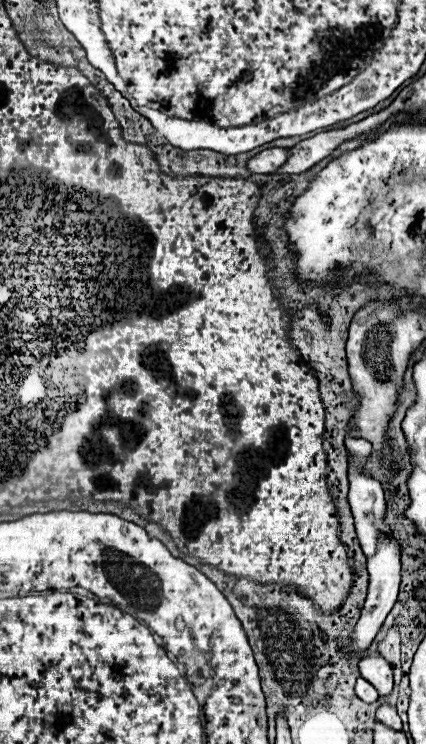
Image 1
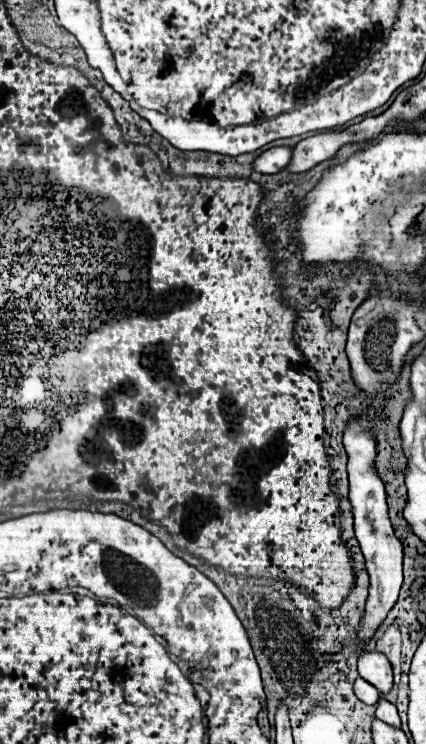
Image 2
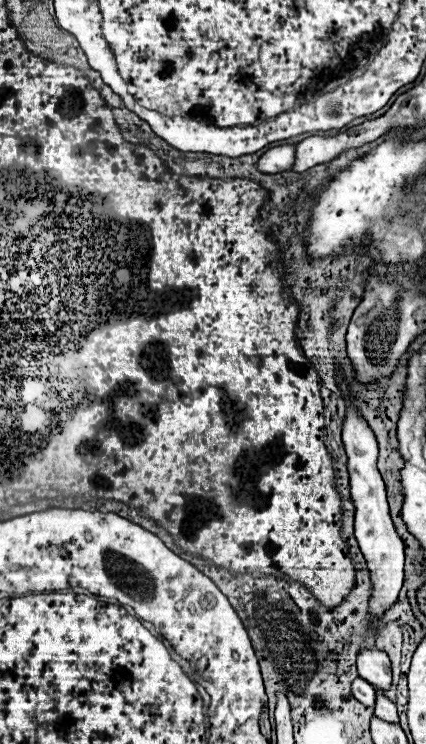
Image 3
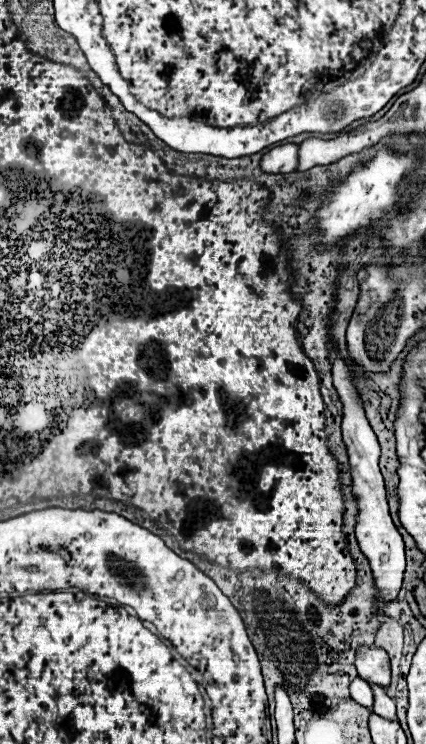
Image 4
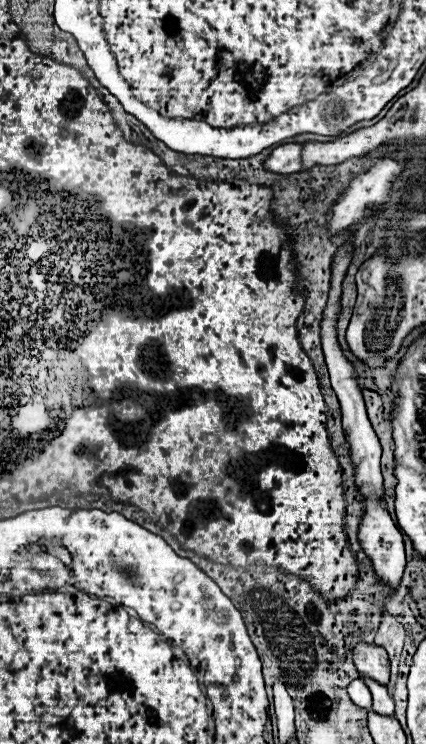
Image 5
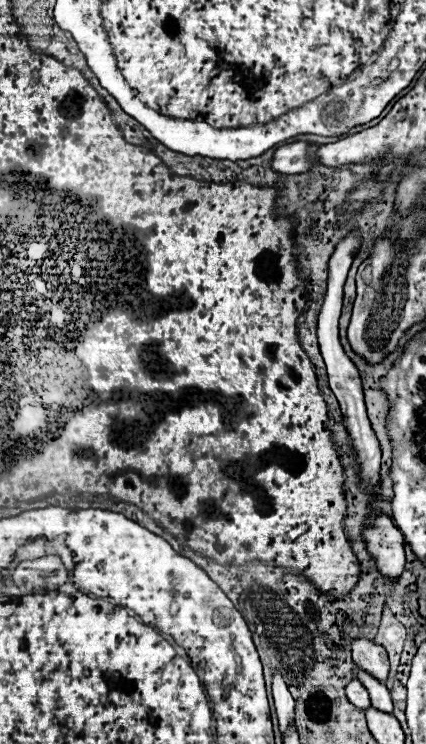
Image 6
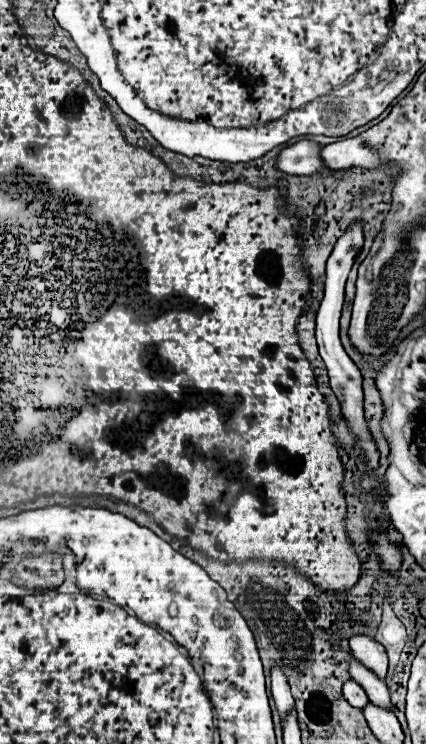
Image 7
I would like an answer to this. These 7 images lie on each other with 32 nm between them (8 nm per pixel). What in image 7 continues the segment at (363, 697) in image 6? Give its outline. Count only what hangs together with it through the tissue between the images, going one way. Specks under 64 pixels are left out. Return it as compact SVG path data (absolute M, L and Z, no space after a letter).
M354 680L346 682L344 688L342 688L342 692L344 692L344 698L346 698L354 708L364 708L364 706L370 702L368 696L366 696L366 692L364 692L364 688L362 688L358 682L354 682Z

